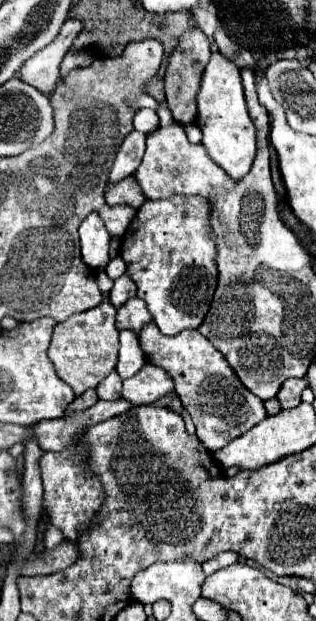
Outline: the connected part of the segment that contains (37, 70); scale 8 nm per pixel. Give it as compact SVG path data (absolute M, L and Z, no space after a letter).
M67 19L65 25L61 27L59 35L55 37L53 43L37 51L23 67L21 67L21 79L33 87L37 87L41 93L51 95L59 77L59 65L65 53L71 49L75 37L81 33L83 23L77 19Z

